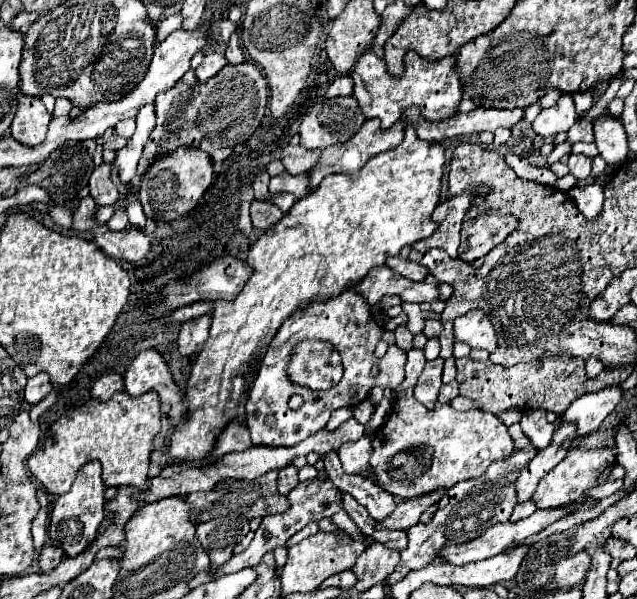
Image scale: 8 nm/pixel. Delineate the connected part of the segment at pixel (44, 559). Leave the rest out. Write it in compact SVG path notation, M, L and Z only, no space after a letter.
M45 545L41 549L41 555L39 555L39 567L43 573L49 573L53 571L55 567L59 567L59 563L63 561L63 551L59 547L51 547L51 545Z

